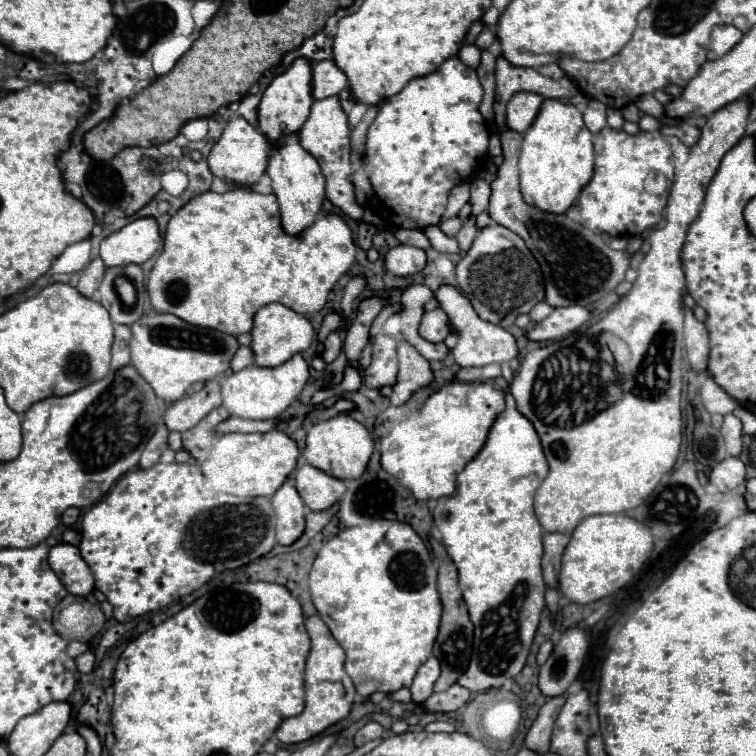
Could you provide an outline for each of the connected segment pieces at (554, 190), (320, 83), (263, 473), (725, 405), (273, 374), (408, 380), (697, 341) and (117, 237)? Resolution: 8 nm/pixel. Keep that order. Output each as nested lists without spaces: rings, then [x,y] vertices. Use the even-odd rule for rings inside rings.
[[[557,98],[543,100],[537,118],[523,134],[519,172],[521,192],[527,204],[555,214],[563,214],[571,208],[593,172],[593,134],[587,130],[583,114],[573,104]]]
[[[321,60],[313,64],[313,98],[315,100],[337,96],[347,84],[349,80],[339,70],[335,60]]]
[[[279,430],[265,434],[225,434],[219,436],[201,464],[203,486],[209,492],[233,494],[233,496],[273,496],[295,470],[299,458],[297,444]]]
[[[707,378],[703,382],[701,402],[711,414],[731,414],[737,408],[737,400],[729,396],[713,378]]]
[[[295,354],[281,366],[275,368],[261,368],[261,366],[247,366],[241,372],[233,372],[223,380],[223,406],[229,410],[231,416],[237,418],[251,418],[251,420],[271,420],[281,416],[293,400],[301,394],[303,386],[309,380],[309,364],[303,360],[301,354]]]
[[[405,340],[399,342],[397,358],[399,358],[397,384],[393,388],[393,394],[389,396],[393,406],[405,404],[417,388],[427,386],[433,380],[429,362],[409,342],[405,342]]]
[[[685,308],[685,348],[695,372],[703,372],[709,360],[709,334],[703,322],[693,316],[691,308]]]
[[[137,218],[129,224],[125,224],[121,230],[109,234],[101,240],[101,258],[105,266],[125,266],[125,264],[143,264],[149,260],[161,246],[161,234],[155,218]]]

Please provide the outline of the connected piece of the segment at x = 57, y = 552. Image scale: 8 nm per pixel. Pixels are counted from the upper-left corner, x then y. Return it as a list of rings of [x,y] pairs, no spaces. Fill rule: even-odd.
[[[57,544],[49,552],[49,566],[55,570],[67,592],[75,596],[87,596],[93,590],[93,574],[81,552],[73,544]]]

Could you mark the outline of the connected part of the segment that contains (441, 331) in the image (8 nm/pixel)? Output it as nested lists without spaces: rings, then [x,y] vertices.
[[[441,308],[425,312],[419,326],[419,334],[429,342],[443,342],[443,338],[449,334],[447,314]]]

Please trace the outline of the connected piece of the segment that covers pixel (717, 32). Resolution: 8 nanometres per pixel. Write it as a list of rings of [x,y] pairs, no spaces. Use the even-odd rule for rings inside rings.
[[[715,26],[711,34],[711,50],[719,56],[727,54],[739,40],[743,38],[743,32],[735,26]]]

